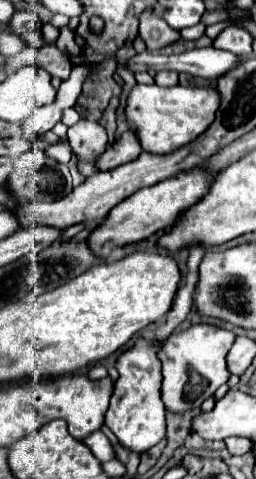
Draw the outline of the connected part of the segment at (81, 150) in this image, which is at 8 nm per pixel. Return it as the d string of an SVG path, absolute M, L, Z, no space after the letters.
M80 120L72 128L68 128L68 140L78 158L78 162L76 162L78 172L84 178L94 176L98 172L98 168L96 168L98 156L108 146L106 130L94 120Z

